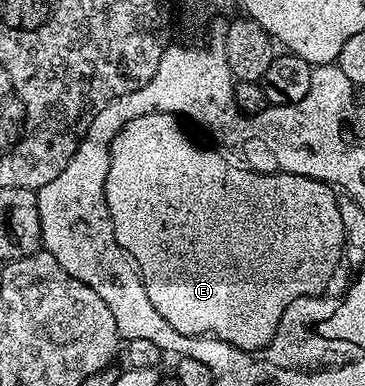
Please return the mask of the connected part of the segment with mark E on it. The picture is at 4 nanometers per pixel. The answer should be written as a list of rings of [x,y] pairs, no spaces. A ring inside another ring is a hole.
[[[151,113],[141,115],[138,119],[130,119],[130,123],[126,123],[122,131],[118,131],[110,147],[110,171],[106,171],[104,188],[106,207],[114,223],[114,235],[121,247],[136,261],[140,278],[144,280],[146,295],[150,303],[154,303],[154,311],[158,311],[158,315],[162,315],[162,319],[166,319],[166,323],[170,323],[174,331],[182,331],[182,335],[187,337],[217,337],[239,349],[262,347],[274,335],[278,319],[282,319],[281,310],[285,303],[294,303],[294,299],[299,297],[315,295],[327,283],[328,275],[341,268],[340,256],[344,253],[346,235],[340,230],[340,213],[336,213],[336,201],[332,201],[332,193],[325,189],[324,181],[297,173],[257,173],[256,170],[239,164],[231,165],[223,157],[223,152],[195,145],[180,125],[183,125],[181,118],[175,113]]]

